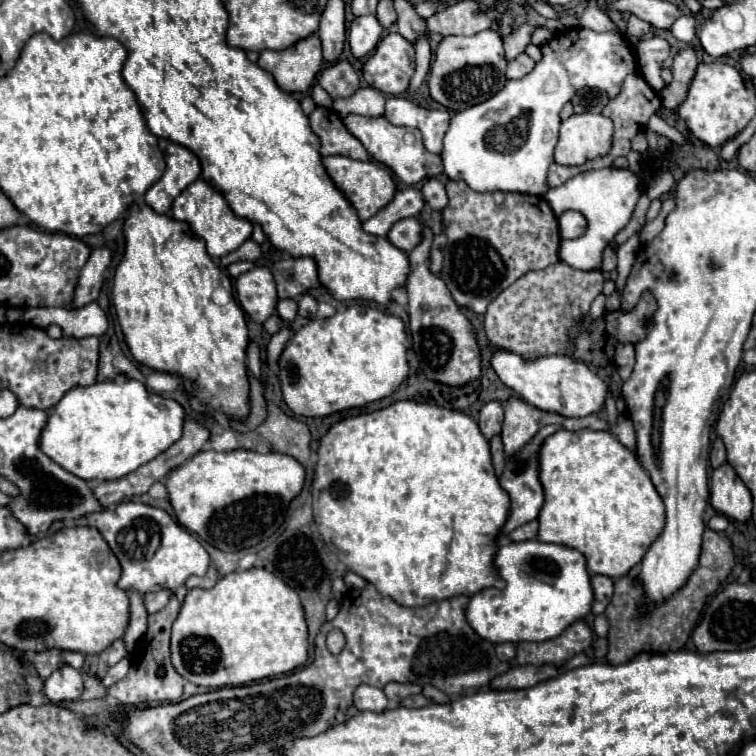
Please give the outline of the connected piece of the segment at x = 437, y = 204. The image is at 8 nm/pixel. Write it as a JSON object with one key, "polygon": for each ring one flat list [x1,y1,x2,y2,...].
{"polygon":[[430,178,426,180,426,184,422,186,422,196,426,200,426,204,432,210,442,210,448,204,448,196,444,190,444,184,438,178]]}

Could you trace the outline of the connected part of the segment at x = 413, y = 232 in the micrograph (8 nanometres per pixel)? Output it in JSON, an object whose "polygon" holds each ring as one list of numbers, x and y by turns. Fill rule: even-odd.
{"polygon":[[404,218,404,220,398,220,388,236,386,236,396,248,404,250,404,252,410,252,416,244,418,244,418,238,422,238,422,224,416,220,416,218]]}

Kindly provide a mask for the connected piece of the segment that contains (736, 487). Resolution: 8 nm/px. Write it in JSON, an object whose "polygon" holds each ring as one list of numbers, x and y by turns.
{"polygon":[[728,462,712,472,710,502,720,514,738,522,746,522,752,514,752,494]]}

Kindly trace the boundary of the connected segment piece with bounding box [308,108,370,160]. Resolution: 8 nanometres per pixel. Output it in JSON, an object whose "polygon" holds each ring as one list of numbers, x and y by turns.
{"polygon":[[316,108,310,116,312,132,320,138,320,154,342,154,354,160,370,160,370,154,360,144,358,138,354,138,344,124,340,122,340,116,330,108]]}

